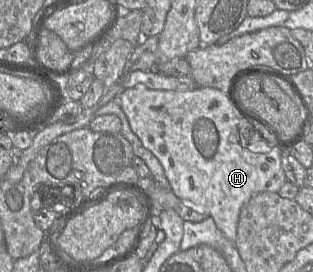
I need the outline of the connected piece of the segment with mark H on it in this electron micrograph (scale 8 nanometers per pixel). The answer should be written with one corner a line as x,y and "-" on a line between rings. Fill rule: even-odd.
139,85
125,89
119,97
119,104
132,132
160,162
173,193
184,203
205,208
217,228
232,242
236,239
242,207
261,192
278,193
287,182
279,148
253,153
241,146
243,135
240,139
240,121
249,119
236,109
226,92
224,94
210,87
199,87
192,91
160,91

